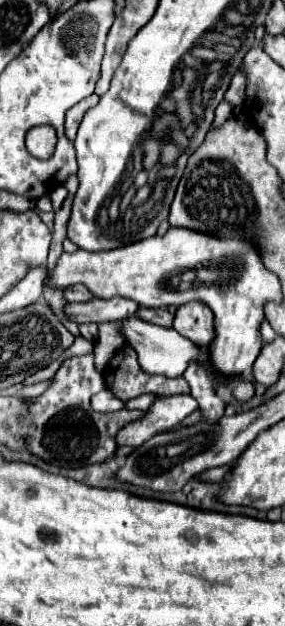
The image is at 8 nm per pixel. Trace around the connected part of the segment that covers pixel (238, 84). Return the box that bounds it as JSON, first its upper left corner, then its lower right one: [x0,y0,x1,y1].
[225,70,247,106]

